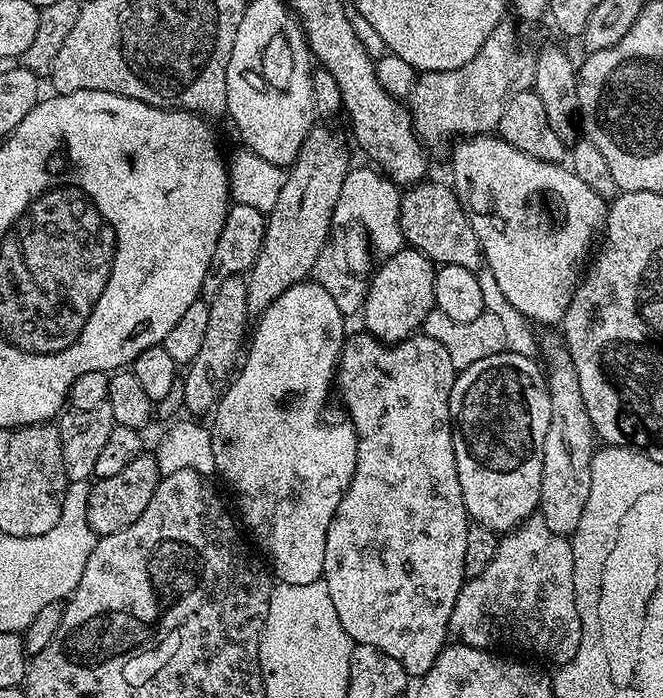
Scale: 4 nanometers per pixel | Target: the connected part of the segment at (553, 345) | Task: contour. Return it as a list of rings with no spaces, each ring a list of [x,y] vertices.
[[[541,335],[539,351],[543,354],[543,367],[546,369],[548,393],[550,394],[550,426],[546,430],[544,443],[544,477],[540,487],[539,516],[546,526],[560,536],[571,537],[572,531],[586,510],[586,498],[590,498],[590,465],[594,451],[594,433],[590,414],[586,414],[586,402],[582,402],[582,388],[578,386],[578,374],[574,362],[564,345],[563,335]]]

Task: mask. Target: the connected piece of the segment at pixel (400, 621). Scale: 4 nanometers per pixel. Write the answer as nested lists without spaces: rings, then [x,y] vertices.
[[[371,334],[363,335],[349,335],[345,339],[334,381],[338,392],[340,388],[340,396],[344,399],[345,406],[348,407],[347,419],[356,429],[356,469],[342,502],[338,502],[338,510],[326,534],[326,558],[322,582],[330,590],[330,598],[334,602],[334,610],[338,610],[338,622],[342,622],[342,630],[346,630],[346,634],[353,642],[376,647],[390,658],[397,659],[409,677],[422,678],[430,670],[430,666],[434,666],[440,651],[449,643],[450,614],[454,610],[454,602],[458,598],[460,587],[465,582],[466,530],[470,517],[462,502],[462,486],[458,482],[458,466],[454,458],[450,418],[450,390],[456,381],[458,369],[454,366],[454,362],[450,362],[450,354],[445,347],[429,336],[413,334],[396,344],[385,344]]]

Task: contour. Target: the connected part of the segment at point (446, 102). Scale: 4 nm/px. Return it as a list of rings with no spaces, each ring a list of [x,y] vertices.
[[[501,20],[498,27],[486,38],[486,42],[482,42],[478,54],[474,54],[474,58],[466,62],[466,66],[458,66],[445,72],[421,72],[415,77],[406,97],[406,104],[412,113],[412,126],[416,129],[416,135],[425,145],[440,144],[451,136],[471,138],[495,133],[500,127],[502,110],[508,105],[510,98],[532,88],[536,57],[531,51],[528,53],[526,49],[520,48],[516,28],[510,20]]]

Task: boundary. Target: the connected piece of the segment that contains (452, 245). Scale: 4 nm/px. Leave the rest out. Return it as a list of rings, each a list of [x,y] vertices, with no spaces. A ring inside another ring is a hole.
[[[425,178],[413,184],[400,197],[400,233],[411,247],[417,248],[428,260],[439,266],[466,266],[466,270],[478,273],[485,263],[484,253],[474,234],[474,226],[455,191],[447,183],[439,184],[433,178]]]

